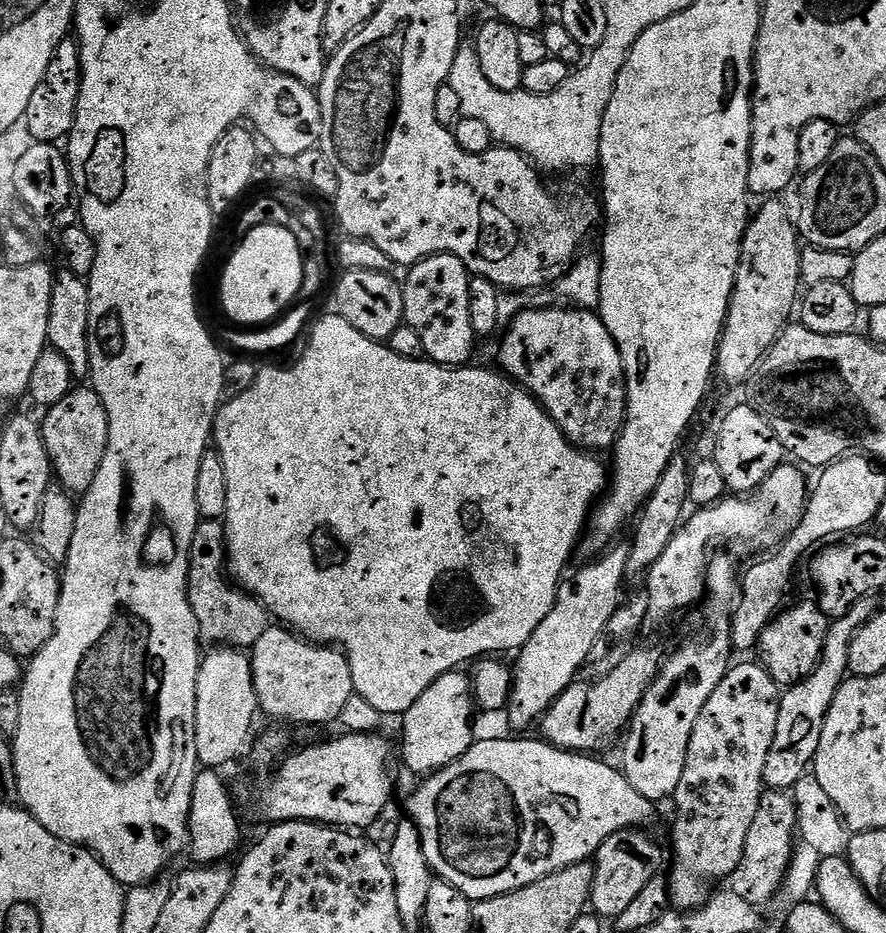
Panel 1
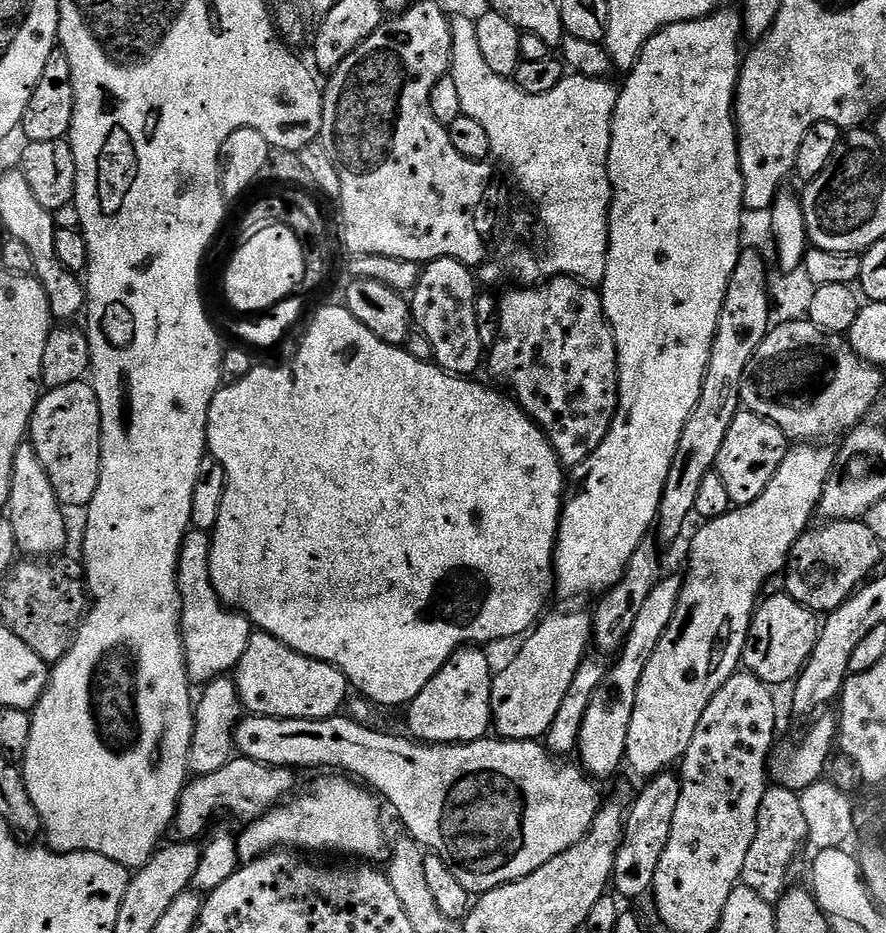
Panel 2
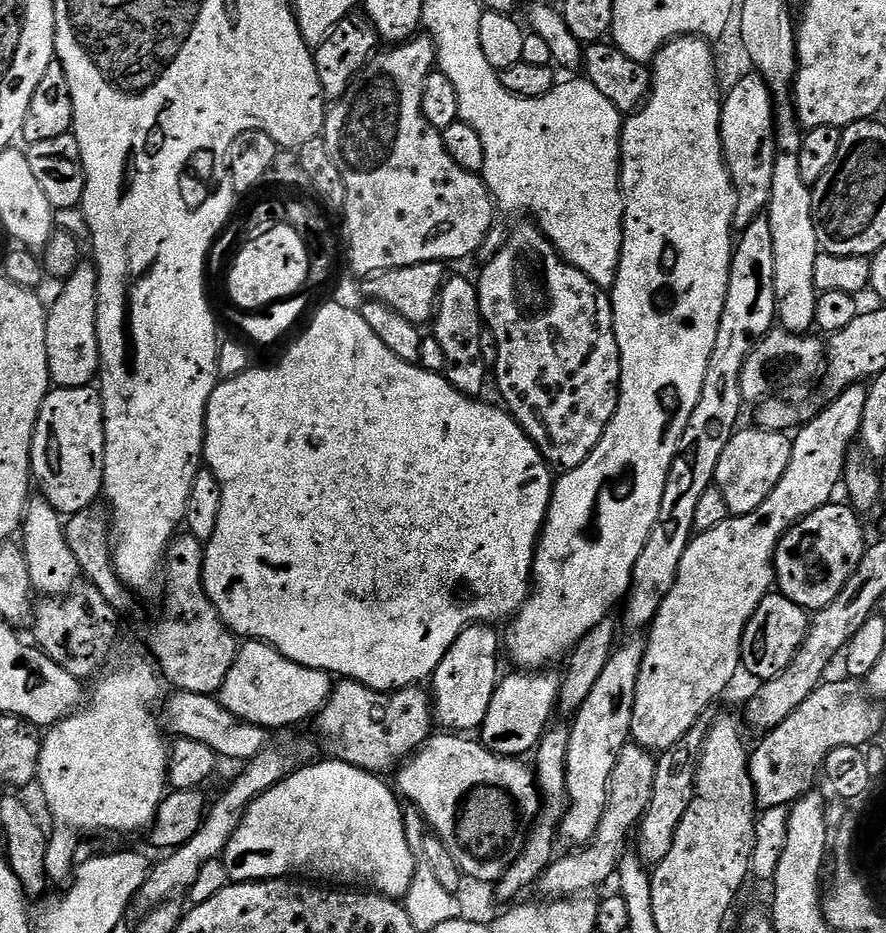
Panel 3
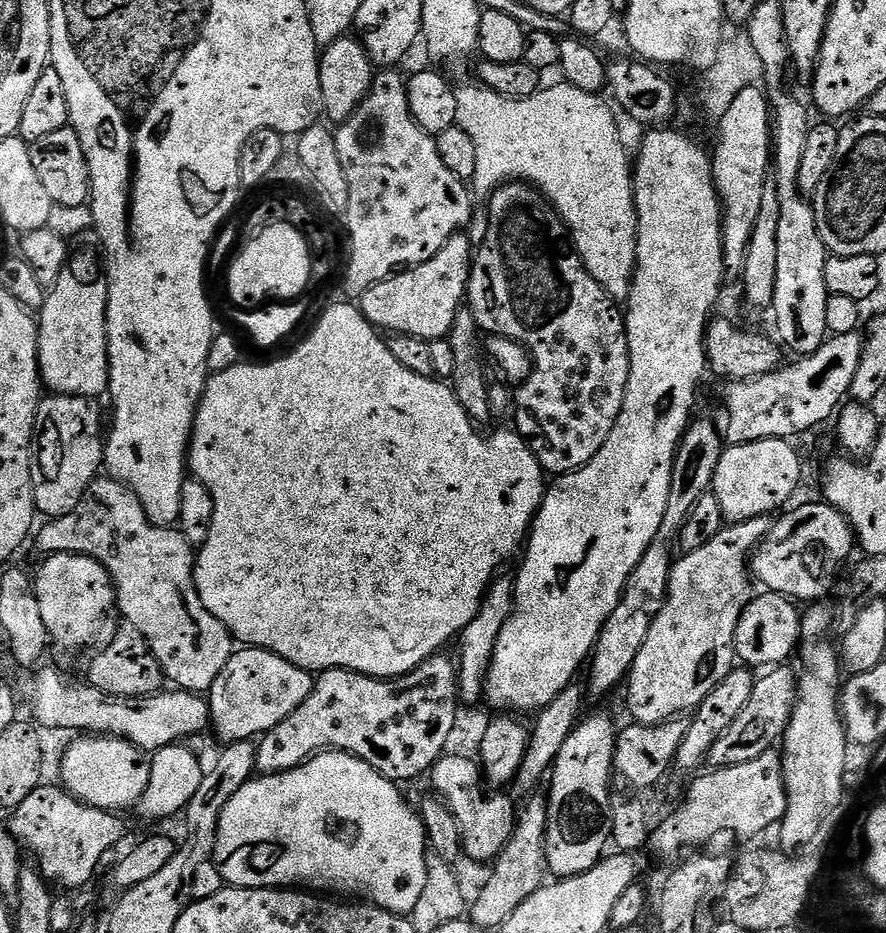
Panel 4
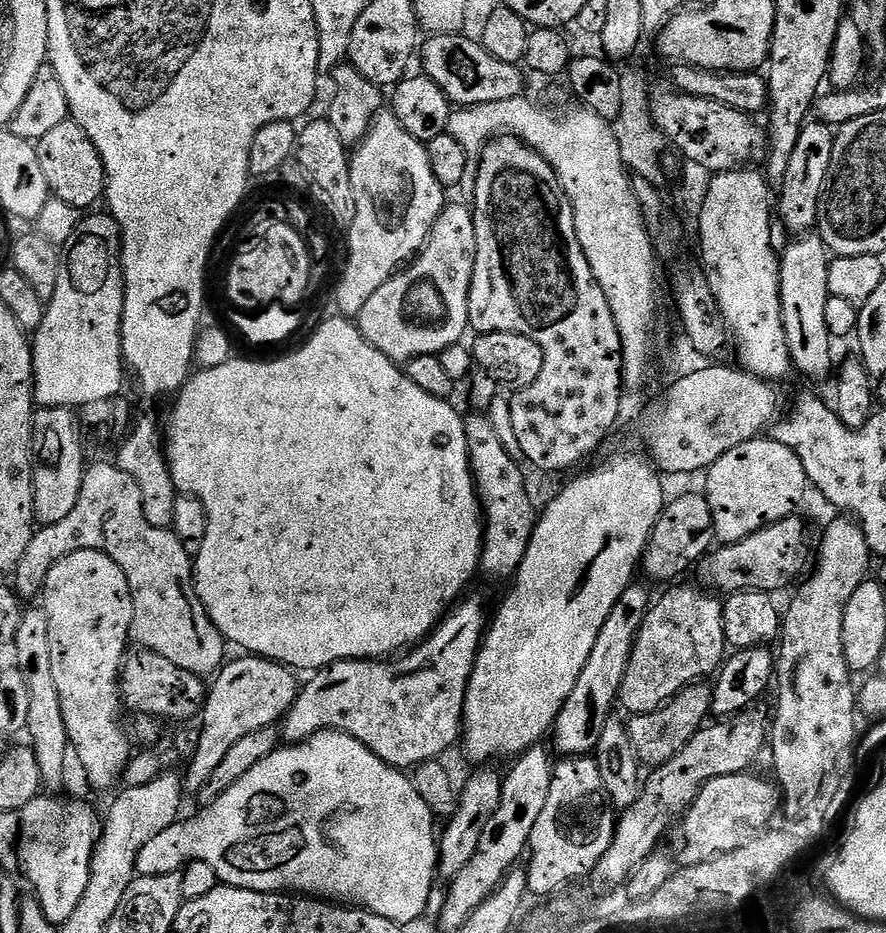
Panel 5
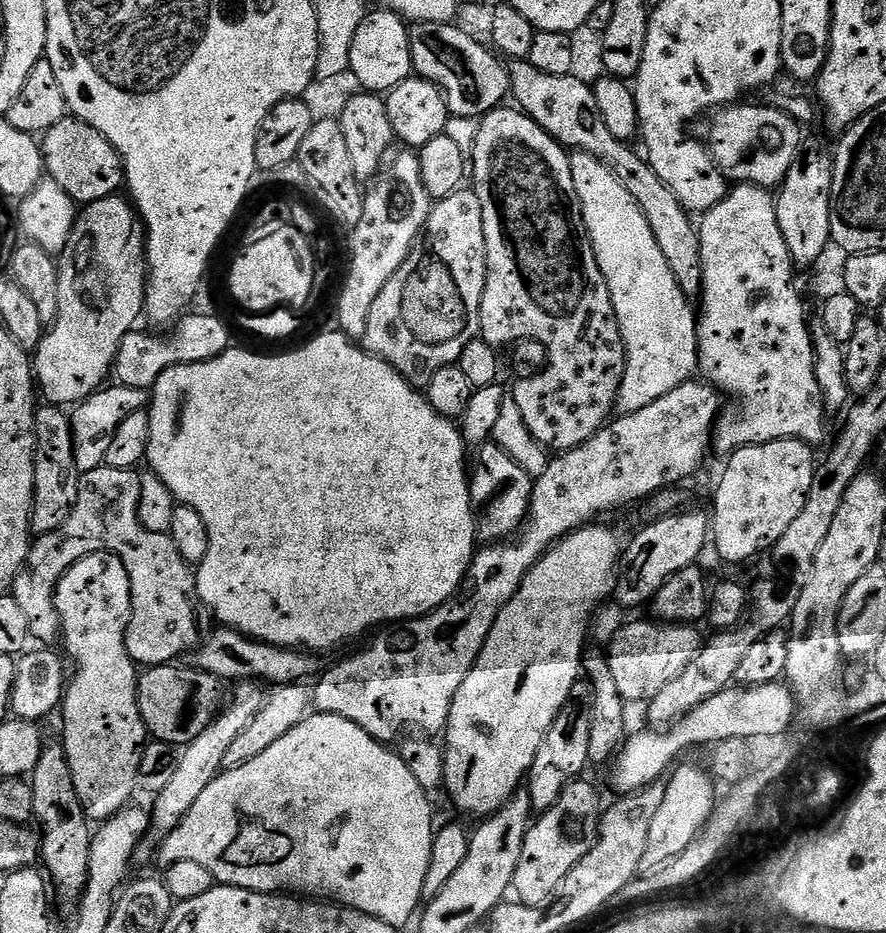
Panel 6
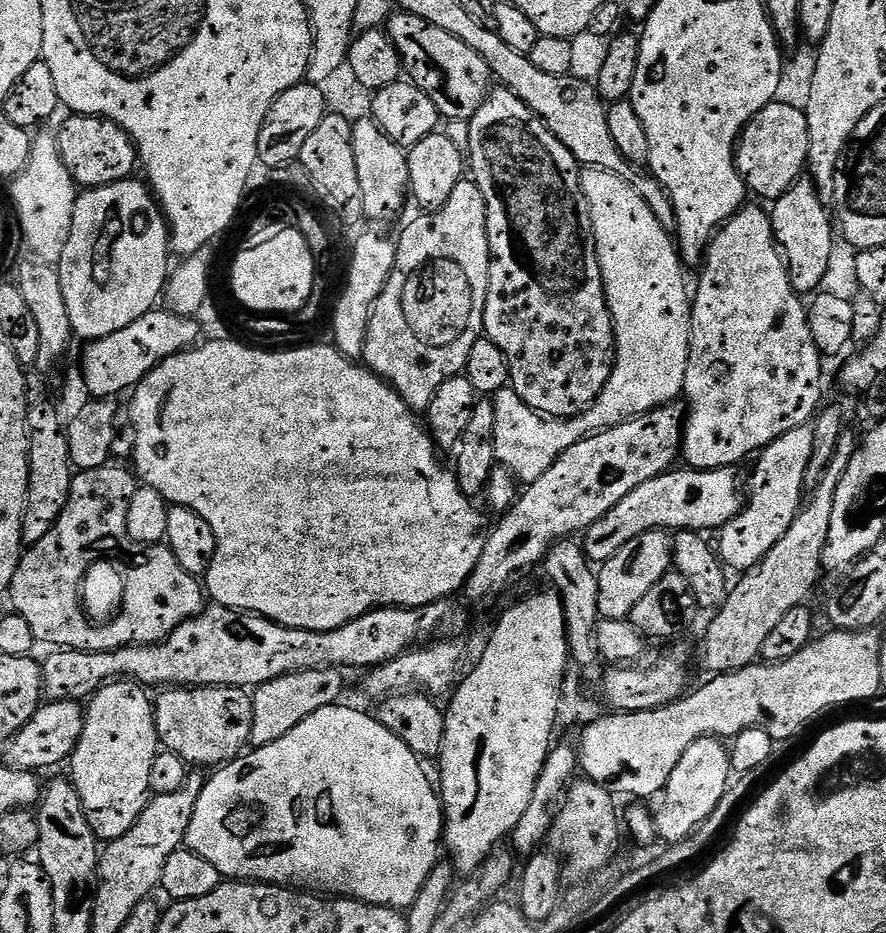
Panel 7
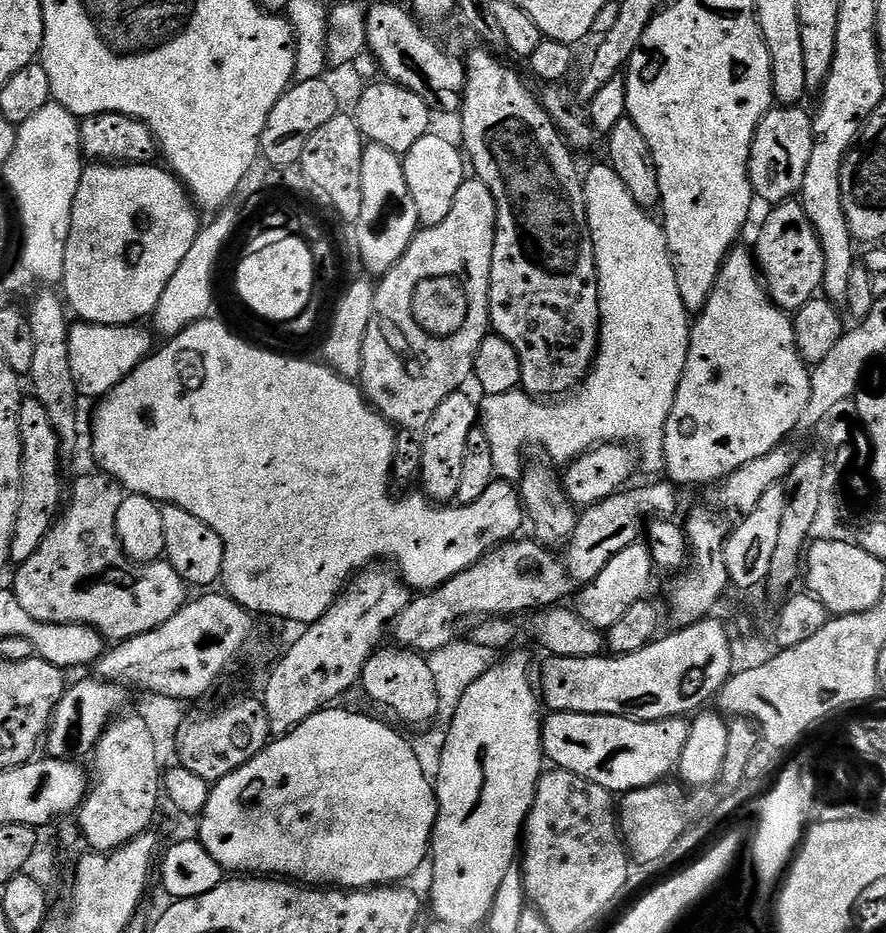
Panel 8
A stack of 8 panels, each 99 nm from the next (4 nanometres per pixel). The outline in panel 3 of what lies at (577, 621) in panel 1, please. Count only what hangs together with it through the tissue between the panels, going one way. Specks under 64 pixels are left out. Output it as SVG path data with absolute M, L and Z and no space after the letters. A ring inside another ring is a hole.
M516 670L513 676L505 675L500 685L494 690L494 698L490 698L490 710L486 710L484 724L478 730L478 739L485 748L489 748L499 756L524 758L535 749L536 743L542 739L553 723L552 711L555 713L560 698L561 673L554 670Z

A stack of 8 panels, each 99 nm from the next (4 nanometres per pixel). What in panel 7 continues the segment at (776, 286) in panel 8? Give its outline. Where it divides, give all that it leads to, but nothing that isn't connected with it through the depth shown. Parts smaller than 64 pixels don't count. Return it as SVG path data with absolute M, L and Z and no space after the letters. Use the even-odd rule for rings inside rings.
M801 178L796 181L786 194L782 194L771 205L770 215L772 218L772 235L776 238L776 243L784 257L784 263L788 266L788 278L792 287L797 293L812 294L821 287L820 284L828 276L828 267L832 264L832 232L834 236L834 220L826 209L825 201L820 199L820 192L811 179Z

